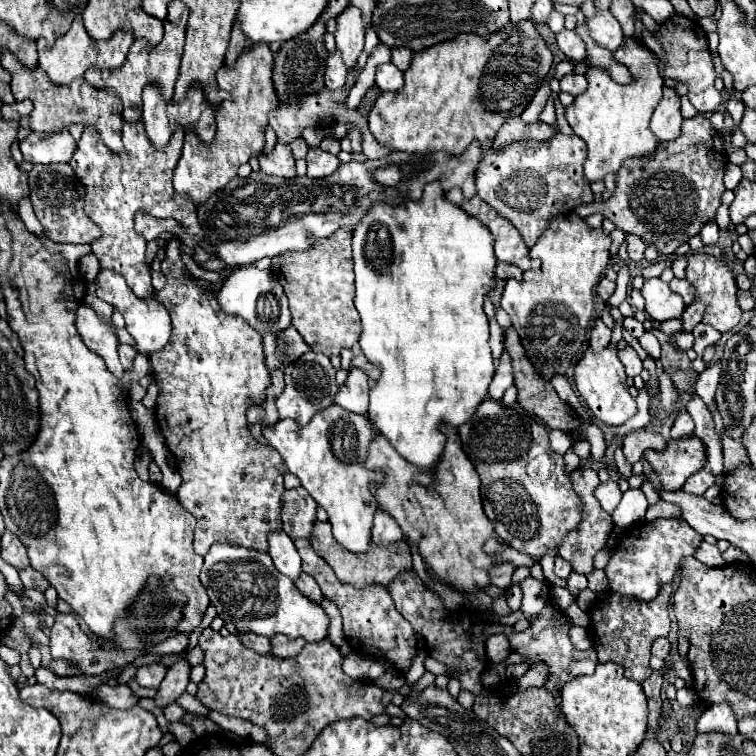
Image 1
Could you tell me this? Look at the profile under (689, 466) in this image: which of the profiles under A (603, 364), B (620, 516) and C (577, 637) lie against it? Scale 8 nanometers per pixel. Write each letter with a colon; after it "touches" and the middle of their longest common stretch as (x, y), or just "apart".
A: apart
B: apart
C: apart

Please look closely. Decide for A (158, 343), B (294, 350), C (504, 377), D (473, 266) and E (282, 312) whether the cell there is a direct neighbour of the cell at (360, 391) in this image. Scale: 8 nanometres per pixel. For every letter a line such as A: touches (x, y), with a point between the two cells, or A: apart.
A: apart
B: apart
C: apart
D: touches (369, 401)
E: apart

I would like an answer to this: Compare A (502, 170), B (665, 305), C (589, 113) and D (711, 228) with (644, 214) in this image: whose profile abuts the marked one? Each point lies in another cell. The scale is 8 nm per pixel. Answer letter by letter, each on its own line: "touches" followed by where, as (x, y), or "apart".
A: touches (583, 204)
B: apart
C: touches (637, 157)
D: touches (706, 222)

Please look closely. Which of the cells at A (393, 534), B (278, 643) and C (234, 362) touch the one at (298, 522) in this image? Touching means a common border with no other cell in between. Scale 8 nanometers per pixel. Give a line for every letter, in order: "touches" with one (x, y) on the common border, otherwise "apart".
A: apart
B: apart
C: touches (280, 510)

